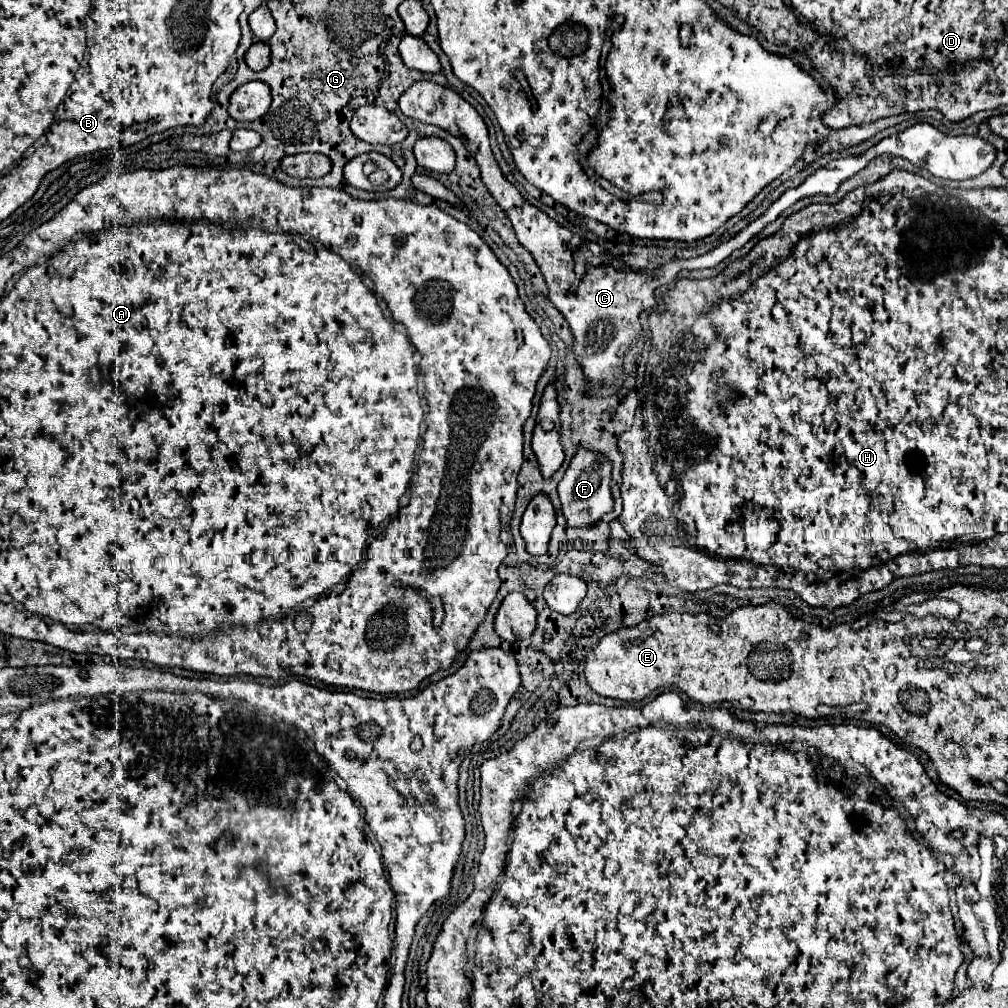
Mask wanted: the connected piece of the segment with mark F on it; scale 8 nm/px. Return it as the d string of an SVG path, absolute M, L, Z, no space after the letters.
M578 450L564 474L558 482L558 496L562 502L562 514L566 524L572 528L586 528L596 524L604 514L612 512L614 500L610 494L610 462L602 458L602 454L590 454L590 450Z

